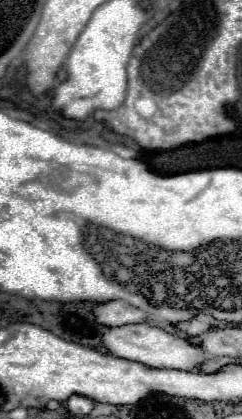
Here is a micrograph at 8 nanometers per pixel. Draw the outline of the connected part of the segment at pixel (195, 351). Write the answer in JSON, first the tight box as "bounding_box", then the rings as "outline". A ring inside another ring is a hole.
{"bounding_box":[101,323,205,369],"outline":[[[135,323],[135,325],[121,325],[111,327],[109,333],[101,337],[105,349],[121,359],[137,361],[147,367],[159,367],[159,369],[197,369],[199,363],[205,359],[203,351],[195,345],[189,345],[183,337],[175,333],[167,333],[159,327],[147,325],[147,323]]]}

